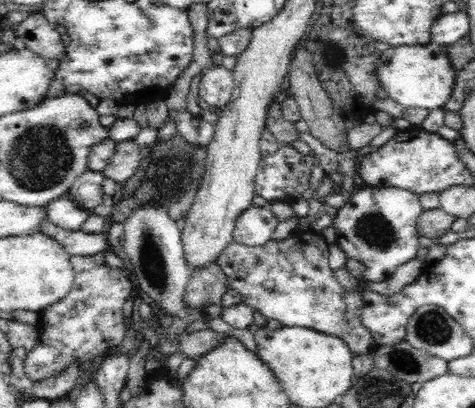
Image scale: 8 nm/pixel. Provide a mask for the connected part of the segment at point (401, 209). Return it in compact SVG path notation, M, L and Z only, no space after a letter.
M362 186L358 192L349 197L348 202L338 210L332 211L334 216L333 230L336 231L336 243L346 252L348 258L354 258L366 265L363 279L371 282L385 282L393 272L405 262L416 259L420 247L418 231L418 218L423 214L419 196L414 192L400 188L372 188Z

